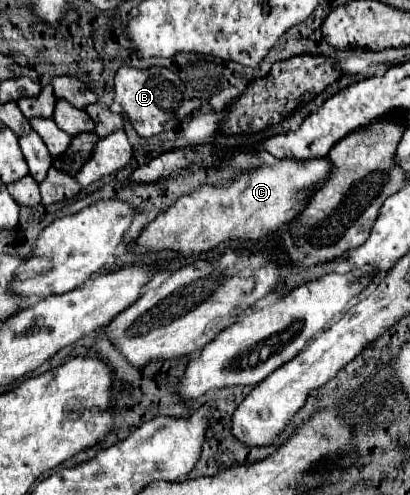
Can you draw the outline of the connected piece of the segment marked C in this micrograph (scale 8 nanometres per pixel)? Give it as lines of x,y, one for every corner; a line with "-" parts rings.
278,159
274,165
262,165
250,173
242,173
226,187
202,185
148,223
134,247
140,253
174,251
180,257
190,257
192,253
206,253
228,241
258,241
298,217
306,205
308,189
326,181
330,171
332,165
328,159

